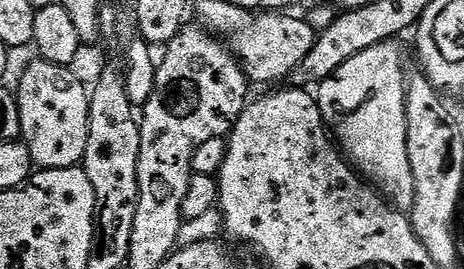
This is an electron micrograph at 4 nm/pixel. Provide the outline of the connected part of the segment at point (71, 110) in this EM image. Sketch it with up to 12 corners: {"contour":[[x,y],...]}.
{"contour":[[35,59],[18,128],[38,169],[86,160],[90,95],[74,69]]}

